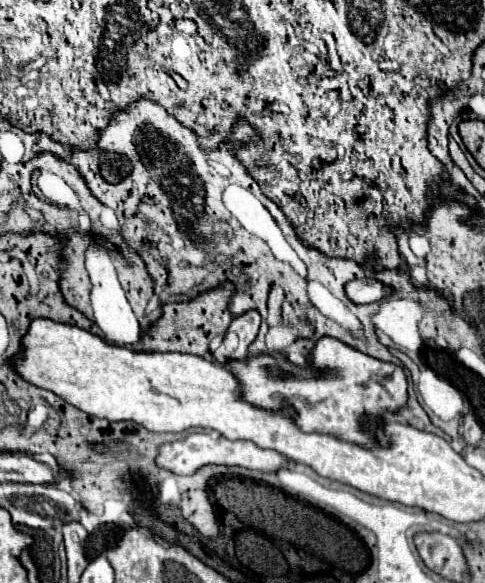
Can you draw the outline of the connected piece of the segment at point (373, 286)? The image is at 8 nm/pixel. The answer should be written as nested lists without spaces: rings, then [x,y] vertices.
[[[354,279],[344,285],[344,293],[352,303],[366,305],[366,303],[376,303],[382,297],[390,295],[392,287],[378,279]]]

